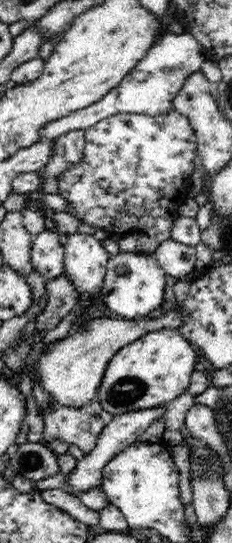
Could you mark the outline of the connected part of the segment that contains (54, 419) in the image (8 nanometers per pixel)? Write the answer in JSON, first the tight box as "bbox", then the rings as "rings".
{"bbox":[42,401,115,454],"rings":[[[94,401],[88,406],[74,409],[70,407],[56,407],[55,410],[44,416],[44,425],[42,431],[42,443],[50,443],[53,440],[66,442],[69,446],[80,448],[84,454],[90,453],[96,445],[96,438],[115,416],[101,407],[98,401]]]}

